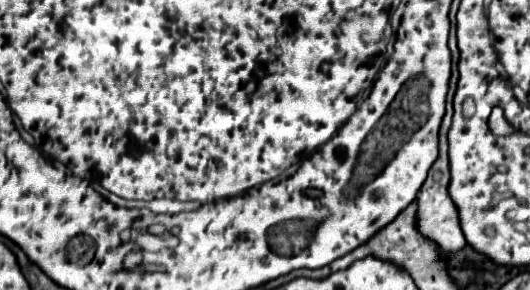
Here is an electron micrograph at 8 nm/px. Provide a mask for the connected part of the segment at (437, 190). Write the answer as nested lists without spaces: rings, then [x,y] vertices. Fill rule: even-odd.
[[[448,96],[446,114],[444,114],[444,120],[442,120],[442,126],[440,126],[440,156],[432,164],[432,170],[428,172],[428,178],[426,178],[426,182],[420,188],[420,194],[416,198],[416,202],[418,202],[416,228],[426,240],[436,242],[442,250],[458,252],[466,246],[466,240],[464,240],[464,234],[460,230],[460,222],[456,218],[456,206],[452,206],[452,200],[448,198],[448,140],[446,140],[446,134],[448,134],[450,122],[452,122],[452,98]]]

